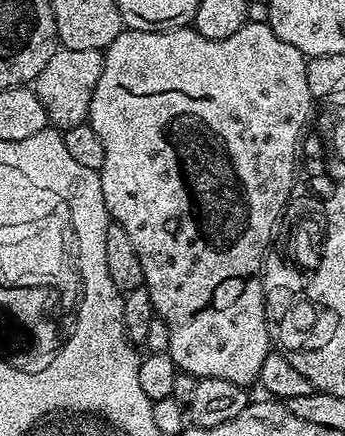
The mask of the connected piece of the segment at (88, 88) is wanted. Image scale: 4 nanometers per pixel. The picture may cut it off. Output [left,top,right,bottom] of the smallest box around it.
[34,47,104,130]

